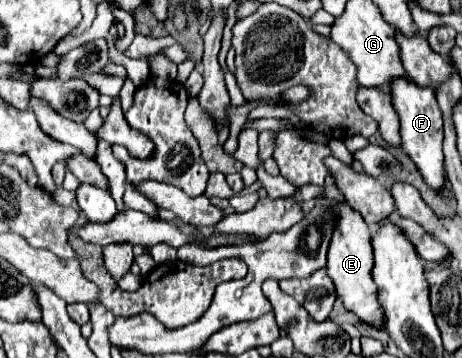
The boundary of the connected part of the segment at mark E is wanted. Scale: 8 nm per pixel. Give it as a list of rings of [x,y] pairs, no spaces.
[[[342,204],[334,208],[338,214],[338,226],[332,236],[332,244],[328,250],[328,276],[332,278],[336,286],[336,294],[342,298],[342,304],[346,310],[354,312],[360,322],[382,328],[384,326],[384,308],[380,308],[378,302],[378,288],[372,280],[372,244],[370,244],[370,230],[364,222],[364,218],[352,210],[348,204]]]

